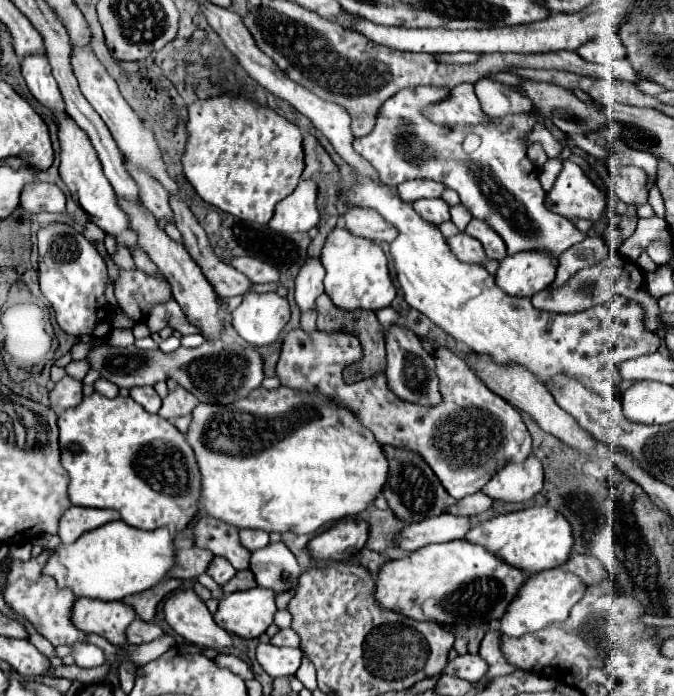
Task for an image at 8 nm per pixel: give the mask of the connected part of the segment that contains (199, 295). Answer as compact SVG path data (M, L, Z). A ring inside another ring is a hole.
M117 197L117 205L121 205L121 209L125 209L125 213L129 213L129 227L137 233L137 241L139 241L141 249L149 255L149 259L159 267L161 275L169 281L169 285L173 289L173 297L179 303L179 307L183 309L183 313L187 315L189 323L197 325L207 339L219 339L221 331L223 331L223 327L221 327L223 319L217 313L219 311L217 295L215 295L213 287L209 285L209 281L205 279L205 275L201 273L201 267L189 257L183 243L171 241L169 235L161 229L161 225L153 217L153 213L145 211L143 205L129 205L129 201L121 201L121 197Z

